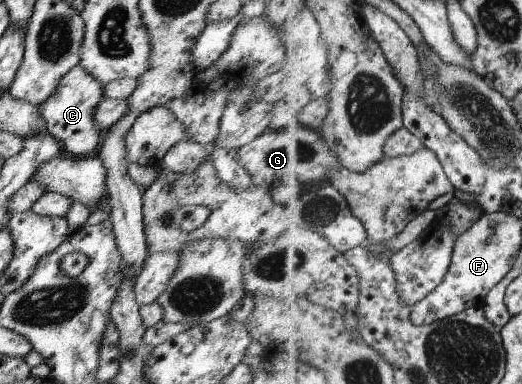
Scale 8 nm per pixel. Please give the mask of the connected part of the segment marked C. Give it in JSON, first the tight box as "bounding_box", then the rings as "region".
{"bounding_box":[37,64,103,158],"region":[[[76,64],[61,77],[53,95],[37,106],[48,134],[60,142],[65,151],[70,153],[73,158],[93,155],[97,149],[101,129],[93,121],[93,111],[100,104],[101,99],[103,99],[103,84],[95,81],[89,73],[83,71],[81,65]]]}

